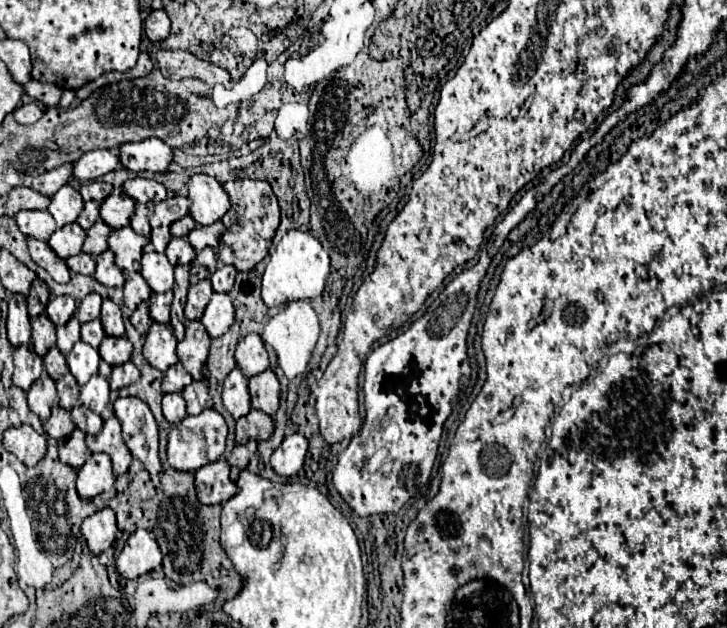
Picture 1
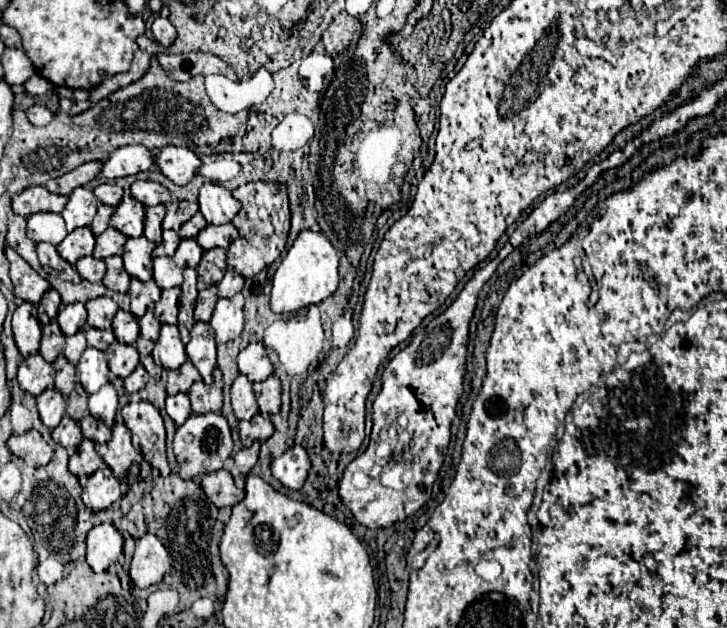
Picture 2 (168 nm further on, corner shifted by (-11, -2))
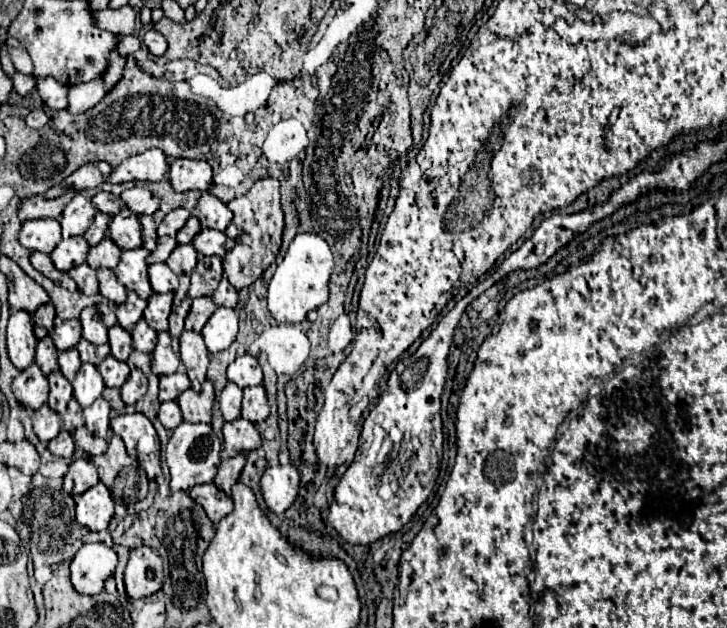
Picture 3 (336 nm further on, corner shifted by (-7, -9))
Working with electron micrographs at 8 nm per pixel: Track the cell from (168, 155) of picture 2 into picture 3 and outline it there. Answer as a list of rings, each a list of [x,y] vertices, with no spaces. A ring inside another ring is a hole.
[[[177,158],[171,162],[169,178],[175,192],[187,190],[209,190],[213,182],[213,170],[205,160]]]

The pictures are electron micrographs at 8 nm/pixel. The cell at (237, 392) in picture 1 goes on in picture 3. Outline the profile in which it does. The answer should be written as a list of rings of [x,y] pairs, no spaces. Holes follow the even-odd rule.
[[[227,382],[227,386],[223,388],[223,392],[219,396],[221,414],[227,422],[233,422],[241,416],[241,396],[243,396],[243,390],[239,386],[235,386],[233,382]]]

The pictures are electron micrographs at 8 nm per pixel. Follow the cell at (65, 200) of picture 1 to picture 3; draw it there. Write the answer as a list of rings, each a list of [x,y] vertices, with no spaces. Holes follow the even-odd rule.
[[[75,194],[75,198],[65,206],[63,216],[61,216],[61,228],[63,228],[63,238],[85,234],[87,228],[91,226],[97,210],[91,204],[89,198],[83,194]]]

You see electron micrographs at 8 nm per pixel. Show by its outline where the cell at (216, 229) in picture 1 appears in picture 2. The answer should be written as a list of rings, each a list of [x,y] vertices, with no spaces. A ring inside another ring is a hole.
[[[227,223],[227,225],[207,225],[203,231],[199,231],[197,235],[197,243],[207,251],[207,249],[227,249],[231,245],[231,241],[237,237],[237,229]]]

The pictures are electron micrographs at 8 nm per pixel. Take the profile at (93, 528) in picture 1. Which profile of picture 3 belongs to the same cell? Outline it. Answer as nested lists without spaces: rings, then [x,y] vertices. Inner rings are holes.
[[[85,544],[71,560],[71,586],[79,594],[99,594],[117,566],[117,554],[105,544]]]

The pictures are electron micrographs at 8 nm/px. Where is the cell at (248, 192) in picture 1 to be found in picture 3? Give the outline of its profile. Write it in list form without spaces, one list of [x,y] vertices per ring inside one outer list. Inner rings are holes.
[[[261,178],[253,184],[253,188],[243,194],[241,198],[231,200],[229,210],[233,212],[233,220],[227,226],[225,234],[235,238],[233,250],[229,250],[223,258],[223,270],[229,282],[241,290],[251,286],[269,264],[275,262],[277,252],[281,248],[281,234],[283,234],[283,212],[279,204],[279,180],[275,178]]]

